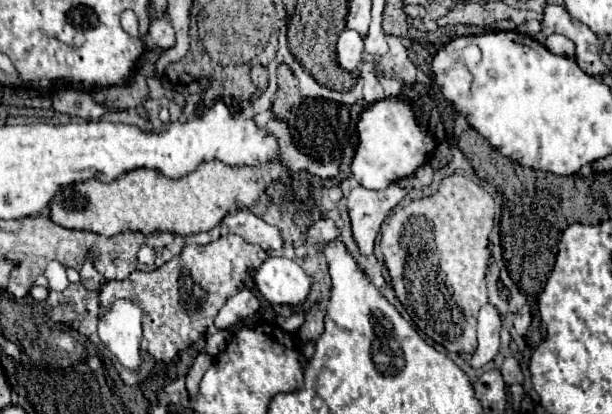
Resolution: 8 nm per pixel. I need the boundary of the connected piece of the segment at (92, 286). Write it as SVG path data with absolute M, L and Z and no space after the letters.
M94 247L90 249L86 261L80 270L80 280L88 291L100 291L106 285L106 279L94 268L94 261L98 252Z

